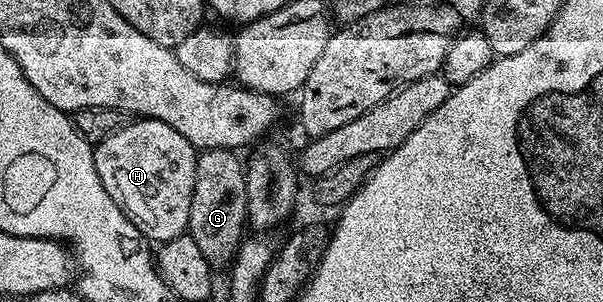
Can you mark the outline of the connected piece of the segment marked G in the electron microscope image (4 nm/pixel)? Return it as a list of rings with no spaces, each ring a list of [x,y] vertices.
[[[202,150],[195,162],[193,198],[188,233],[212,268],[228,266],[235,258],[246,226],[247,192],[244,162],[234,150]]]

